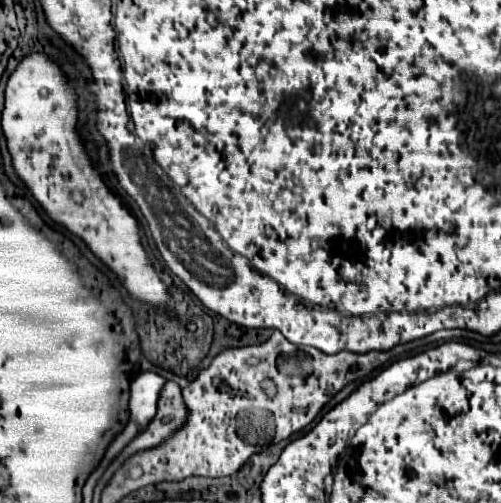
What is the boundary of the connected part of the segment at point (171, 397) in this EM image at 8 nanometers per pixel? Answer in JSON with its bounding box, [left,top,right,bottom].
[102,382,188,482]

